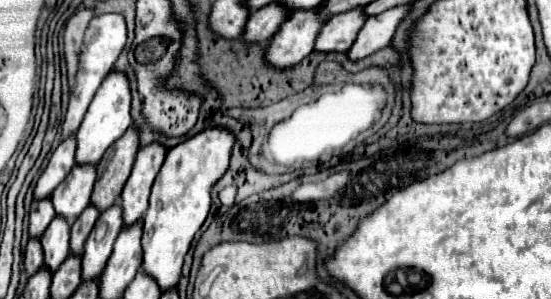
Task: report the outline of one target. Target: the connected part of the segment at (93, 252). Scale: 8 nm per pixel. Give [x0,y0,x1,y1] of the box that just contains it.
[83,205,123,281]

